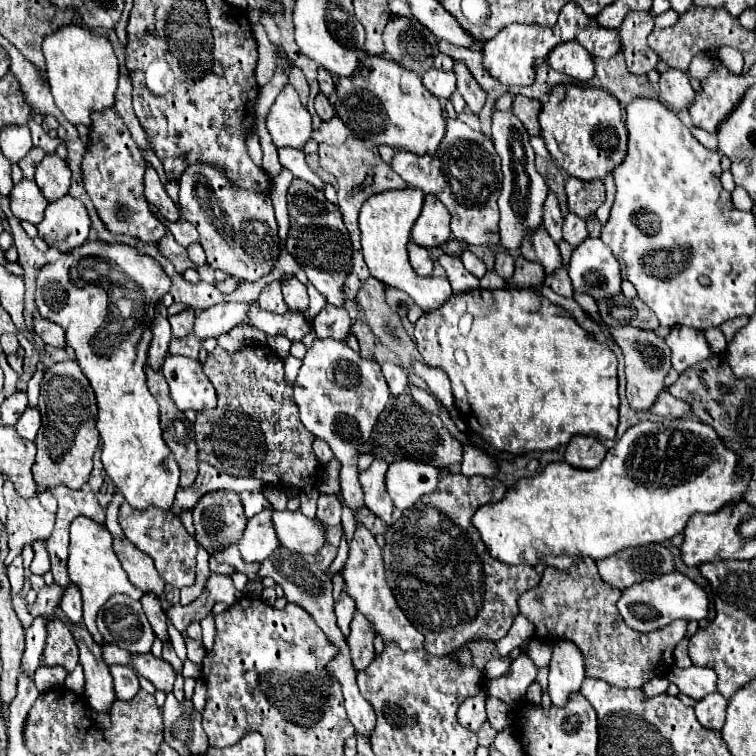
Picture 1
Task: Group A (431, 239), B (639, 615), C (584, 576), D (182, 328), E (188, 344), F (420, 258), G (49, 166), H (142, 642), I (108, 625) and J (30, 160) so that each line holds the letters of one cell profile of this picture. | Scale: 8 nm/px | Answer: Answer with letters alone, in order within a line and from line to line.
A
B
C
D
E
F
G
H I
J

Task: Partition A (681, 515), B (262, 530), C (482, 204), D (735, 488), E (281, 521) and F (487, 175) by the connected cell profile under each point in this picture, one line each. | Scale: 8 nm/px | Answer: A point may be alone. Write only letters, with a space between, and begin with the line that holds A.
A D
B
C F
E

